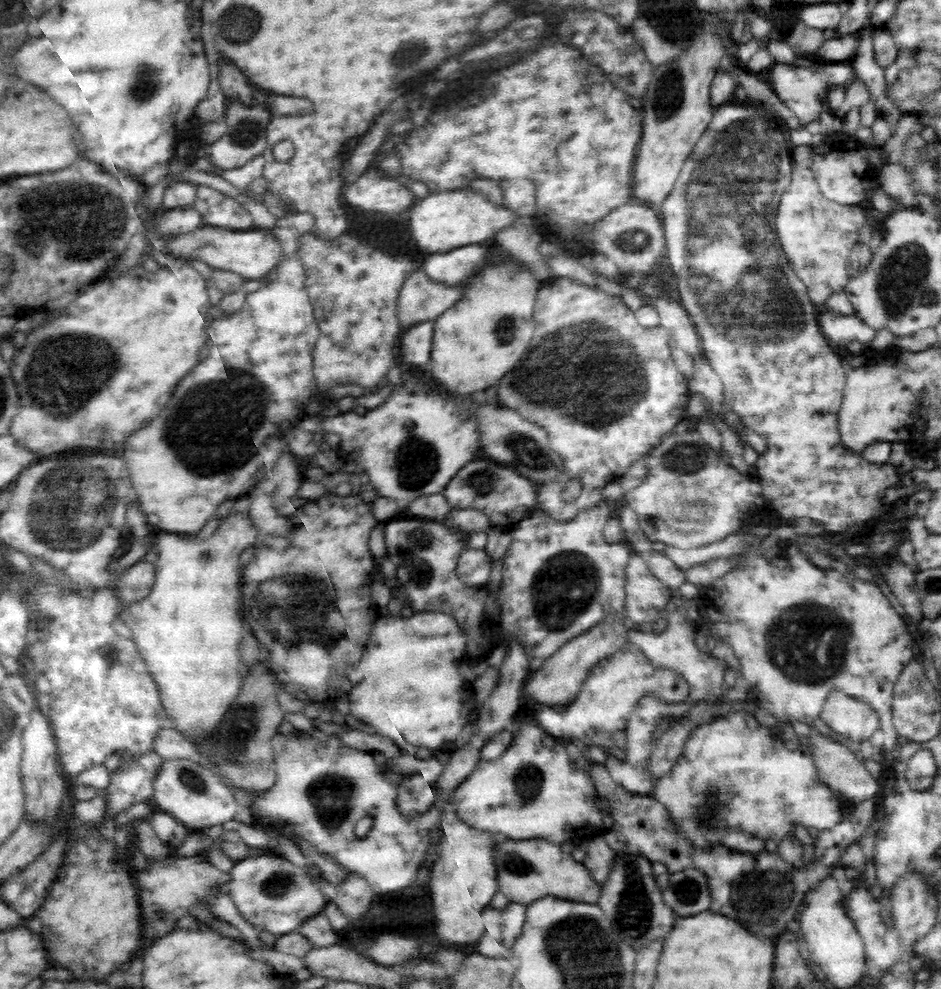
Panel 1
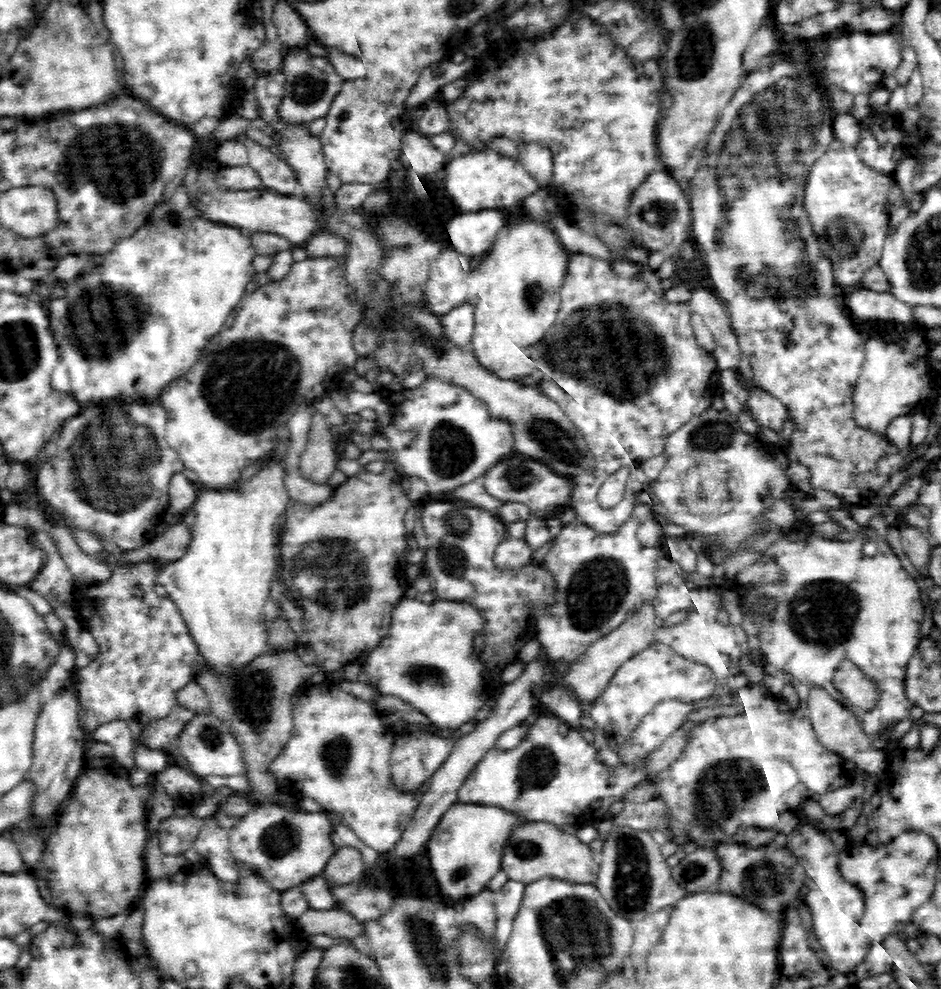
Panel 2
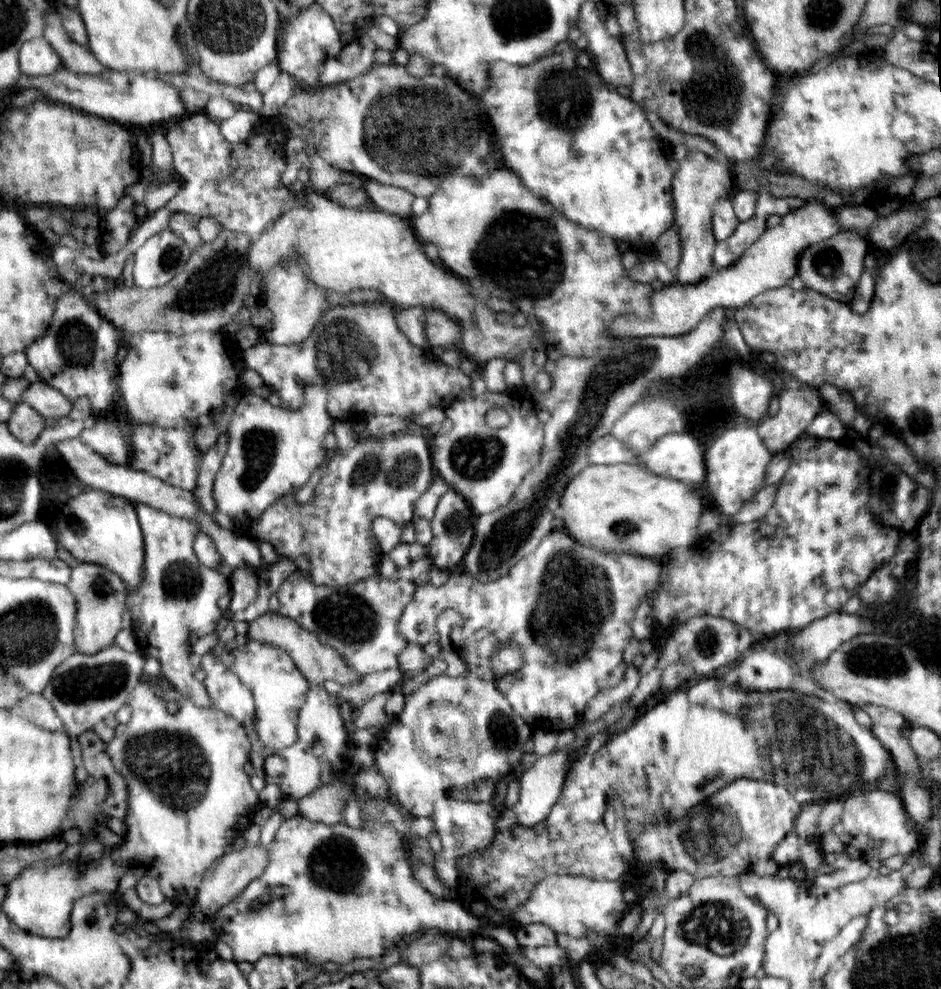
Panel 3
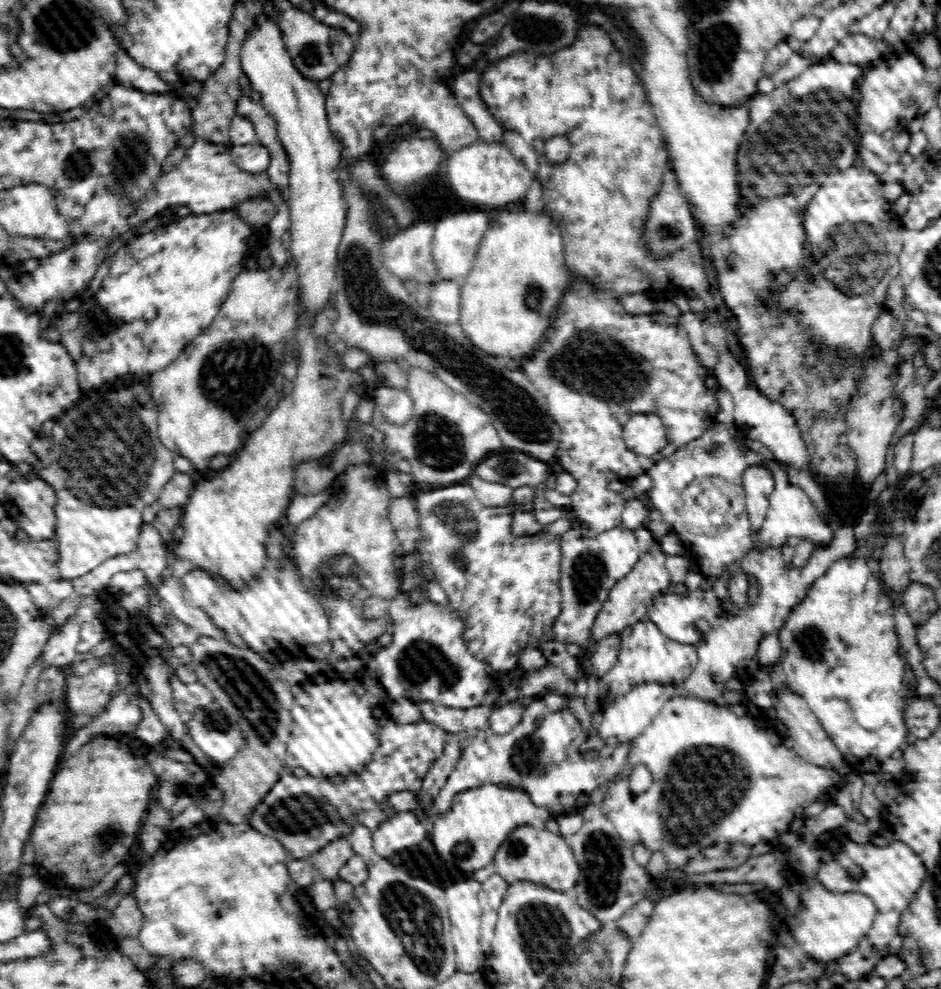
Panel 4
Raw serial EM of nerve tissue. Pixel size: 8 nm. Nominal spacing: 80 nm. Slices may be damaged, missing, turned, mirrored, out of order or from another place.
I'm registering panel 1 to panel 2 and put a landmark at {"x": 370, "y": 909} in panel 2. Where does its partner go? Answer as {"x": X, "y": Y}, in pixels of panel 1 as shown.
{"x": 380, "y": 949}

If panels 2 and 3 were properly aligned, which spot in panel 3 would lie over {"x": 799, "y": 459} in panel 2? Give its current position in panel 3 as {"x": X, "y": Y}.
{"x": 493, "y": 829}

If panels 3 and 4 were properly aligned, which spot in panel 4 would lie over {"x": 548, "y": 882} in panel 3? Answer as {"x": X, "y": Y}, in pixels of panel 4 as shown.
{"x": 851, "y": 432}

